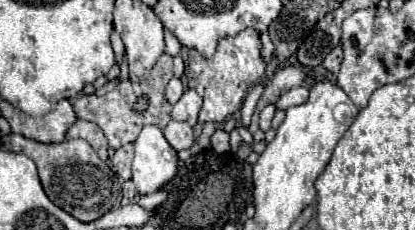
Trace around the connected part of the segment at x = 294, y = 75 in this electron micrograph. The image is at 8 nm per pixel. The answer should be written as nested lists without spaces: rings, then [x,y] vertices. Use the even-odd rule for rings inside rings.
[[[285,67],[285,69],[277,71],[277,73],[273,75],[273,79],[265,85],[265,91],[263,91],[263,95],[261,95],[261,99],[259,99],[259,103],[257,103],[255,113],[253,113],[253,121],[251,121],[251,125],[249,125],[249,131],[255,133],[255,131],[259,129],[257,119],[259,119],[259,113],[261,113],[261,109],[263,109],[265,105],[275,103],[275,101],[281,97],[283,91],[287,91],[287,89],[291,89],[291,87],[297,87],[297,85],[305,85],[305,73],[303,73],[299,67]]]

